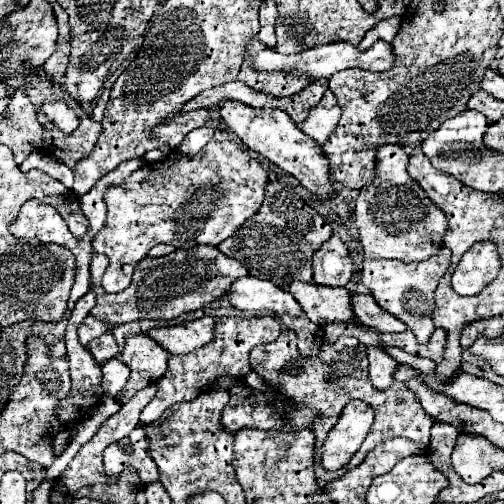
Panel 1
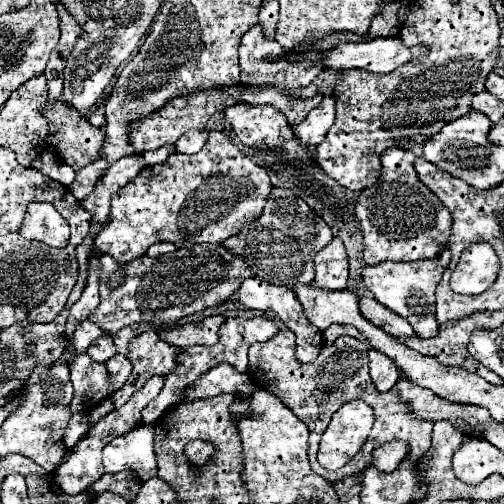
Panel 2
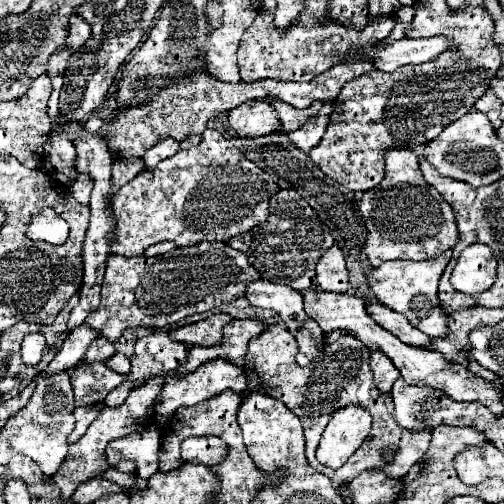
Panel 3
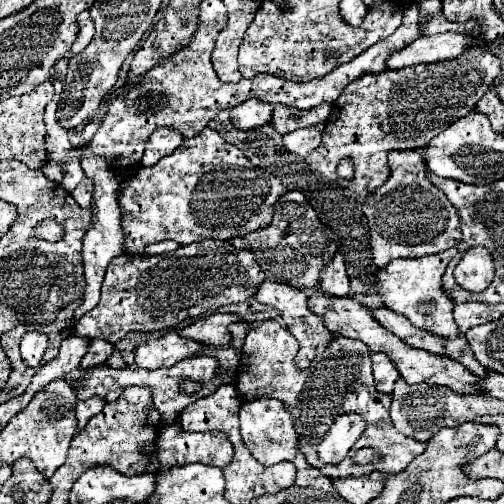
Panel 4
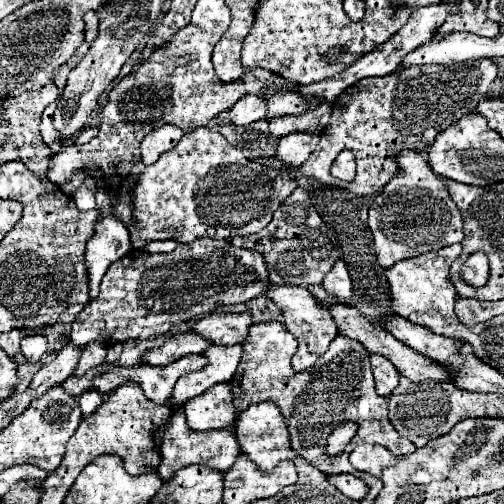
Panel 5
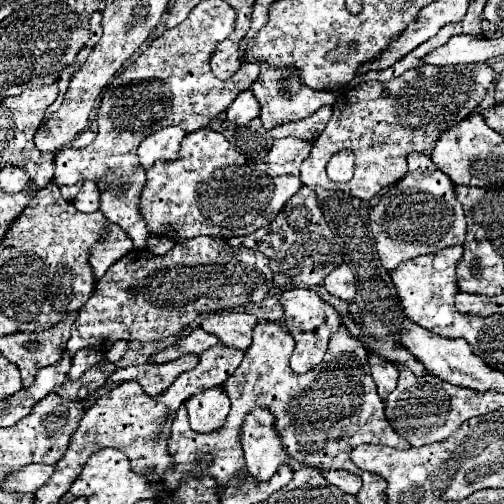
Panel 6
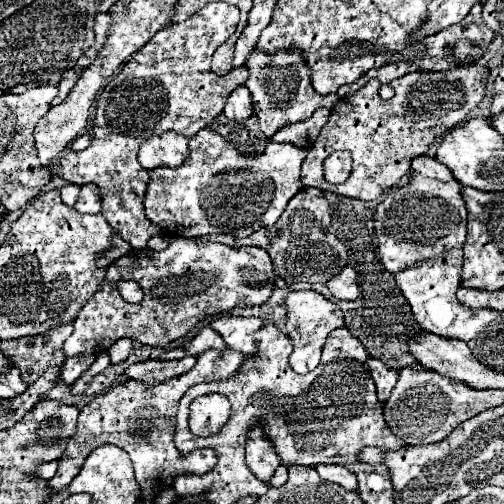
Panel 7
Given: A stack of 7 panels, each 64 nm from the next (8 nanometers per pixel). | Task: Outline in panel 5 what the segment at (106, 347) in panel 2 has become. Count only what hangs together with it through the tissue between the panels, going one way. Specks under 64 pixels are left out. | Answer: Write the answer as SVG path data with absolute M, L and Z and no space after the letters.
M100 342L84 346L82 348L82 354L80 354L80 360L76 364L74 376L82 376L86 370L90 370L94 366L102 366L104 364L104 358L106 358L106 348Z

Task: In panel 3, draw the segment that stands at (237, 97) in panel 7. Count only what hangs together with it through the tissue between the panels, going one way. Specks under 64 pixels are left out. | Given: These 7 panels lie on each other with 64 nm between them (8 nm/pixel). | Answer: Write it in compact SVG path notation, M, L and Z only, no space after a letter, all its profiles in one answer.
M248 100L228 112L230 126L238 136L262 136L280 130L276 110L270 102Z

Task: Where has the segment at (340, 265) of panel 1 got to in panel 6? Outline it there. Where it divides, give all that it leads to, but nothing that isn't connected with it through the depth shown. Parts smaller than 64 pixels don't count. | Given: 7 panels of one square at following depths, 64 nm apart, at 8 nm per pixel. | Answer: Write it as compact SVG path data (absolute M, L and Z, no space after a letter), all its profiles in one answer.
M342 264L340 268L336 268L336 270L324 280L324 288L326 288L332 296L350 302L350 300L356 296L354 274L350 272L350 268L348 268L346 264Z

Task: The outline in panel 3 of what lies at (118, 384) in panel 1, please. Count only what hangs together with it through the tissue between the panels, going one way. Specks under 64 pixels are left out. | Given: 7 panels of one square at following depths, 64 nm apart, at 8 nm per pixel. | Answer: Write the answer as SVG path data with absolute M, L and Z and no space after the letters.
M116 352L116 354L106 362L106 366L112 368L112 370L116 370L116 372L130 372L130 360L128 360L124 354L120 354L120 352Z

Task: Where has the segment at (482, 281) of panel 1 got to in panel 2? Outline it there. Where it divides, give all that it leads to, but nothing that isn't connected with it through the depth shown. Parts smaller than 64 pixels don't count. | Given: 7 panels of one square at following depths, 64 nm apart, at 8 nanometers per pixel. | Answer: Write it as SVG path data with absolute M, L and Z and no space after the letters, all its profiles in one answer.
M490 244L468 246L458 266L452 270L450 286L458 294L482 294L494 284L498 274L498 256Z

